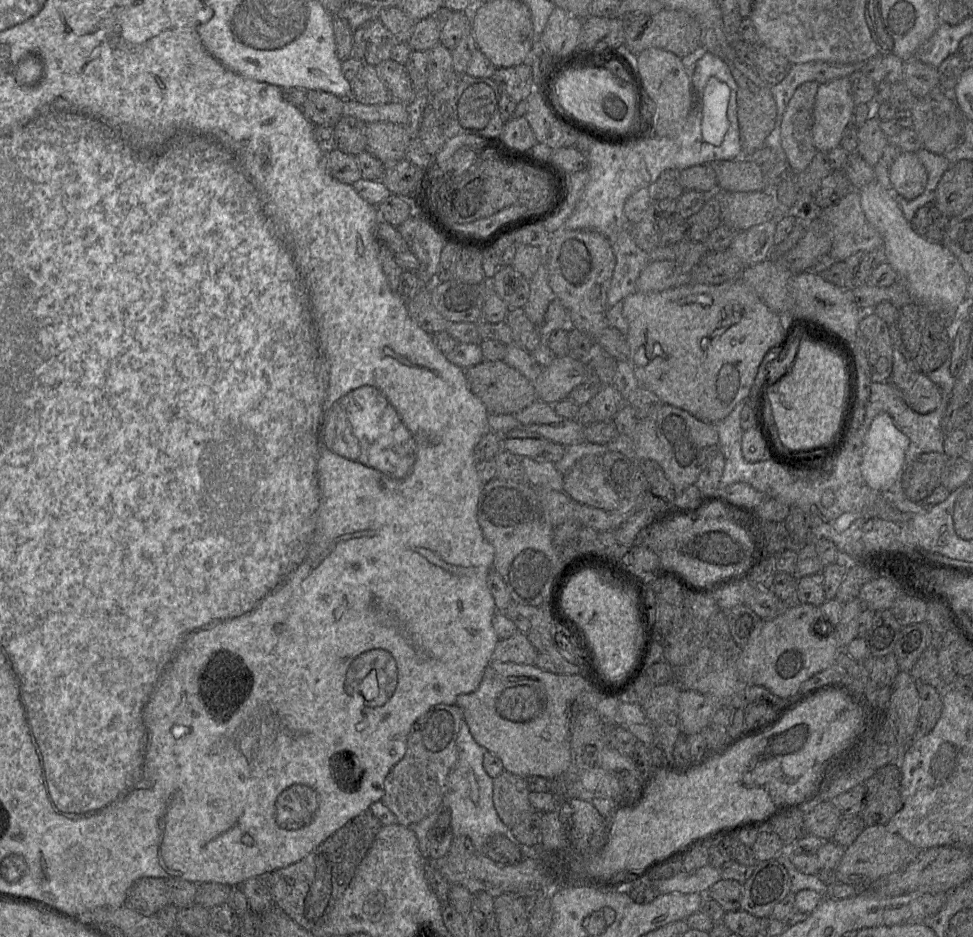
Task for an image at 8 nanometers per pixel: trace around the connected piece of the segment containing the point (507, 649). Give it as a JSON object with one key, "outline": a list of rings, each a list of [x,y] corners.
{"outline":[[[518,630],[507,639],[499,639],[492,654],[492,662],[513,662],[535,665],[537,651]]]}

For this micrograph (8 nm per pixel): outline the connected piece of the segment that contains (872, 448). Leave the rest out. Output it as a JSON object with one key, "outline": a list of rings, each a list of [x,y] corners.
{"outline":[[[886,414],[873,420],[865,436],[865,453],[862,459],[862,476],[872,489],[888,489],[896,481],[905,464],[909,446],[907,436]]]}

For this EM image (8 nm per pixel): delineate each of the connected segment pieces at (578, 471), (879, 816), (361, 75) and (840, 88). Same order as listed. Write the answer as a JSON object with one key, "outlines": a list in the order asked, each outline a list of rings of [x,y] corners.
{"outlines":[[[[587,455],[564,474],[563,491],[574,501],[606,512],[618,509],[618,494],[608,485],[602,456]]],[[[890,763],[878,769],[863,785],[865,794],[859,816],[865,827],[886,825],[902,808],[898,763]]],[[[365,62],[350,81],[350,87],[350,98],[347,99],[353,99],[362,104],[384,104],[392,100],[376,68]]],[[[849,77],[819,85],[813,109],[812,129],[813,141],[817,151],[827,153],[839,146],[842,133],[851,120],[855,106]]]]}

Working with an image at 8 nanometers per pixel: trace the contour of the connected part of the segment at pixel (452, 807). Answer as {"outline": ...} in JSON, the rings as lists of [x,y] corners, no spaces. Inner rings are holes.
{"outline":[[[464,719],[460,725],[456,745],[457,761],[448,776],[447,790],[441,805],[424,819],[408,826],[414,832],[424,856],[428,833],[435,826],[448,827],[454,835],[467,836],[476,853],[481,853],[488,837],[495,834],[509,835],[509,828],[502,822],[493,804],[493,778],[483,767],[483,756],[487,750],[475,741]]]}

